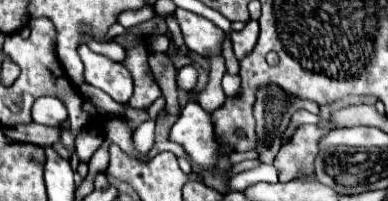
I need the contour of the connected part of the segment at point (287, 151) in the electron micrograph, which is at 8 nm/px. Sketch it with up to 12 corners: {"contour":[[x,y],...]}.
{"contour":[[304,125],[280,147],[280,181],[314,173],[316,149],[328,131]]}

